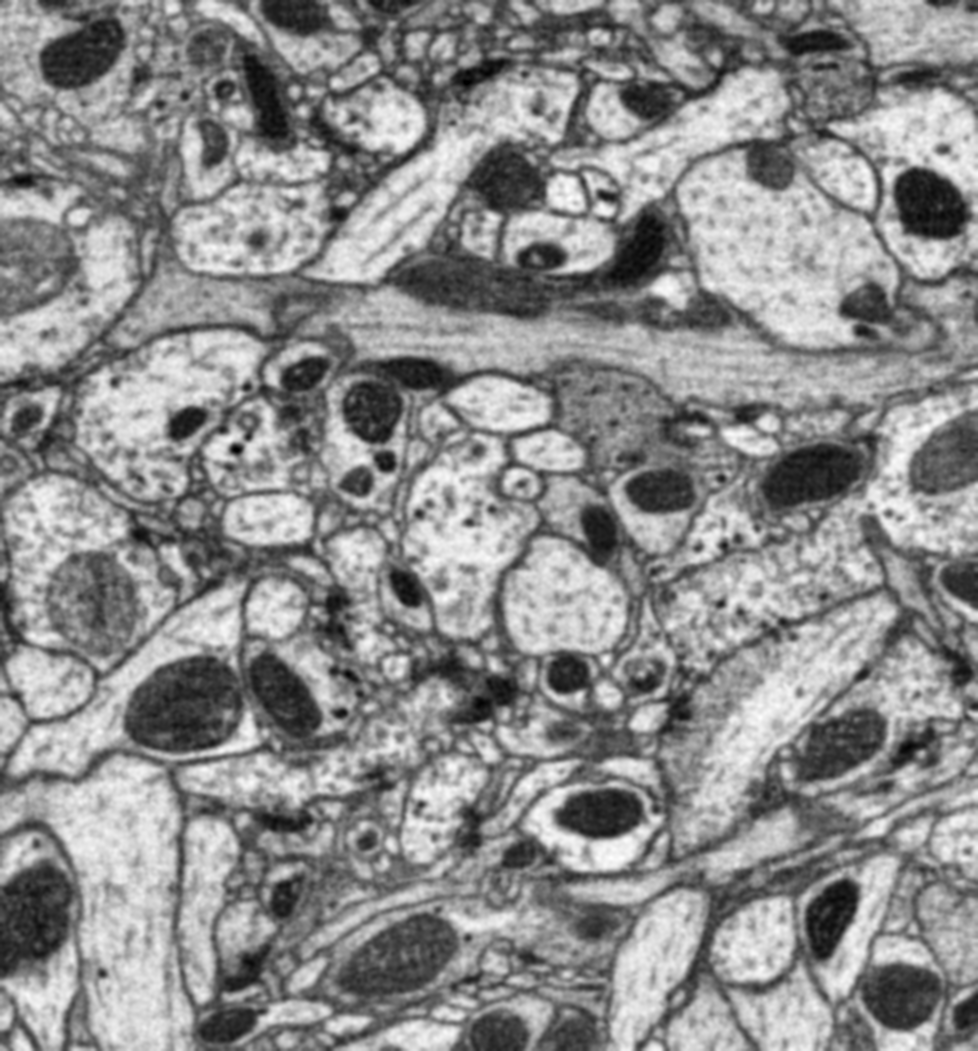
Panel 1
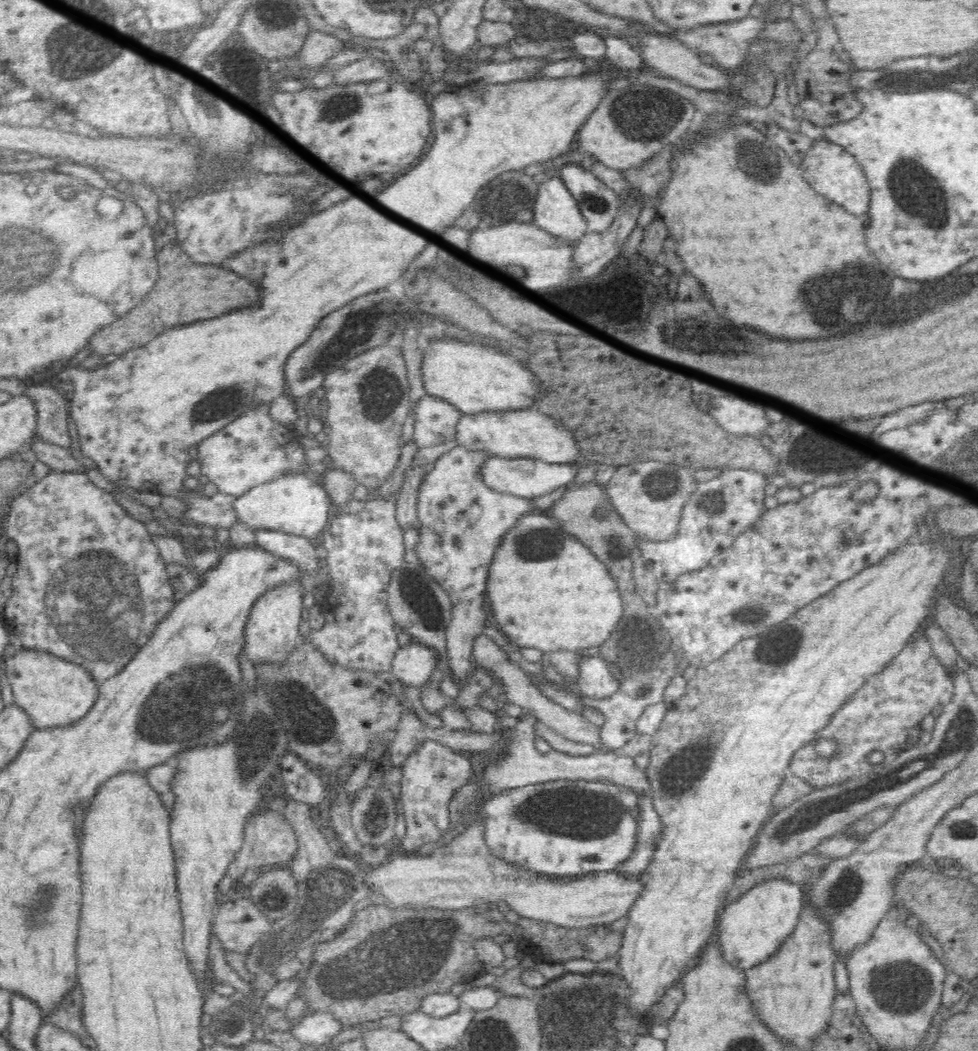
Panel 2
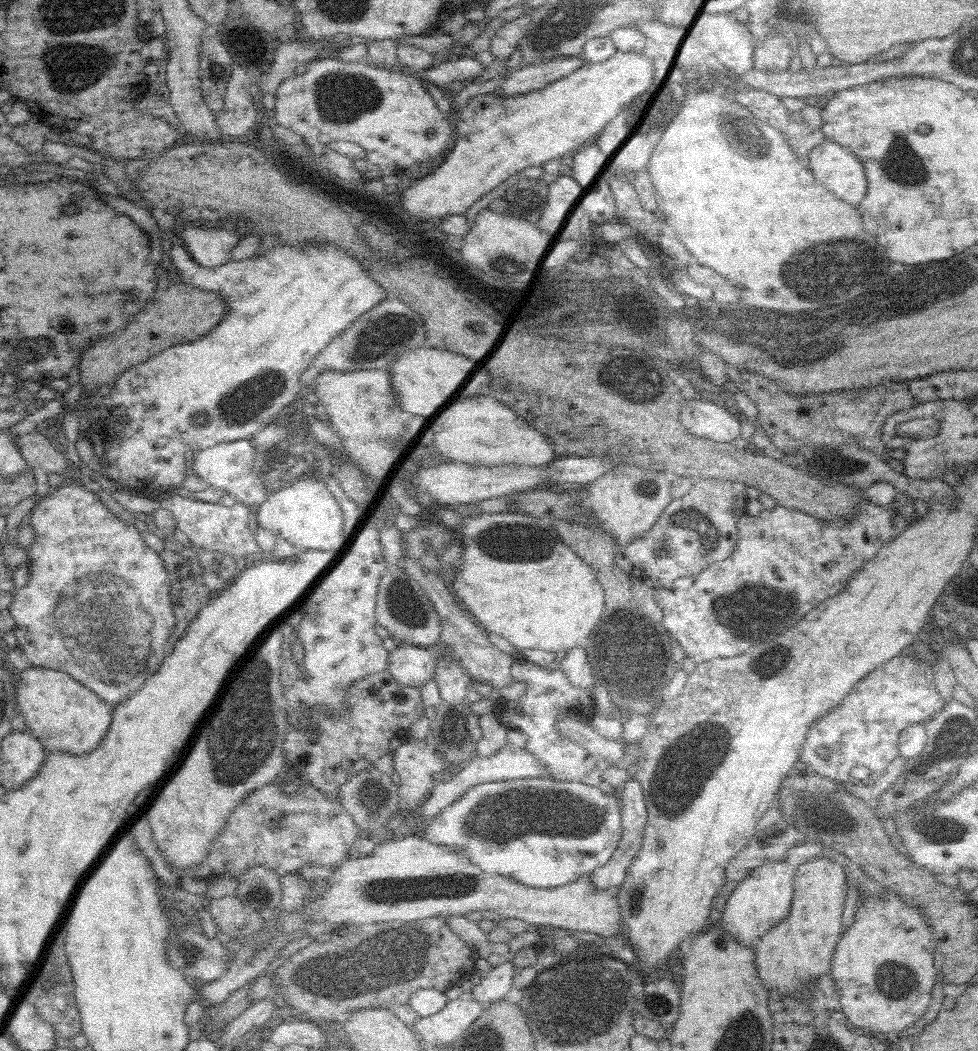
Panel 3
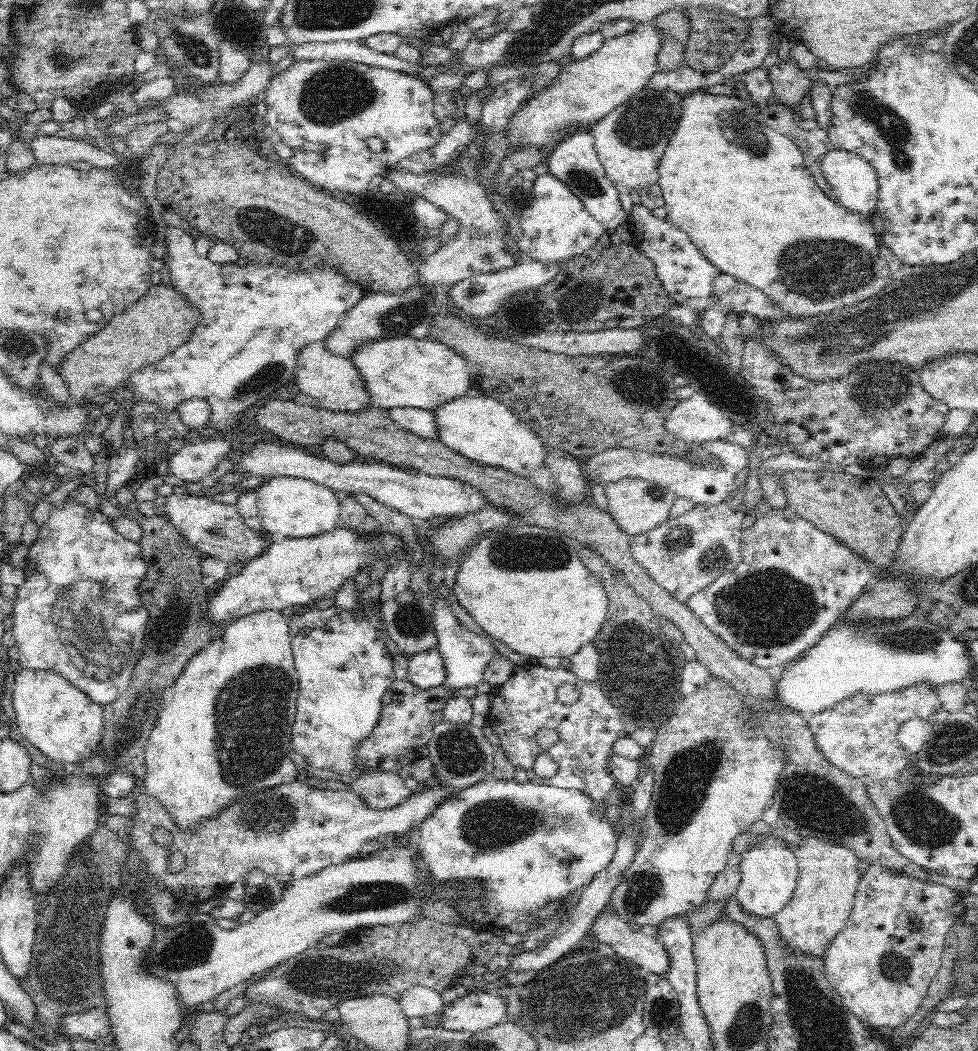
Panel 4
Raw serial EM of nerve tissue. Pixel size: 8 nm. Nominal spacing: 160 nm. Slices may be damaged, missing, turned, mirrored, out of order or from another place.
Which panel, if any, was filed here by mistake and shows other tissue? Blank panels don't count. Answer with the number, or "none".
none

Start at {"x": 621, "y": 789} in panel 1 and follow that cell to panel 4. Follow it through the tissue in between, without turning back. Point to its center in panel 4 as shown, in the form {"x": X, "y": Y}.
{"x": 531, "y": 843}

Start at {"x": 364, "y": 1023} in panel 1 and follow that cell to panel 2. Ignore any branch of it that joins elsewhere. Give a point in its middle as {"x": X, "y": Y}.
{"x": 314, "y": 1028}

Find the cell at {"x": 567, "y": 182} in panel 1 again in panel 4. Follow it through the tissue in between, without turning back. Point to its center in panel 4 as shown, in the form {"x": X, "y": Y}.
{"x": 559, "y": 227}

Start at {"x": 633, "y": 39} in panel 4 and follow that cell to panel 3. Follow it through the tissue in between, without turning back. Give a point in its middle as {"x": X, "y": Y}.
{"x": 498, "y": 136}

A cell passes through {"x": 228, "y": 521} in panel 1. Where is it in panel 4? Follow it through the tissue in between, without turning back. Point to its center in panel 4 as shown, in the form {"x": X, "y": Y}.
{"x": 289, "y": 507}

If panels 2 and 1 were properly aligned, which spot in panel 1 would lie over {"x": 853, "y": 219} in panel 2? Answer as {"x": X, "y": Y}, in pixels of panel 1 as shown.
{"x": 857, "y": 212}

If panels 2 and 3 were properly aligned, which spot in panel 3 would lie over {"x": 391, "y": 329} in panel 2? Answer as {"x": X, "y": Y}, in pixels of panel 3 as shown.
{"x": 394, "y": 347}

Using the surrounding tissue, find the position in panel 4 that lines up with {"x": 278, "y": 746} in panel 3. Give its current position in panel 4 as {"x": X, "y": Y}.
{"x": 289, "y": 754}

